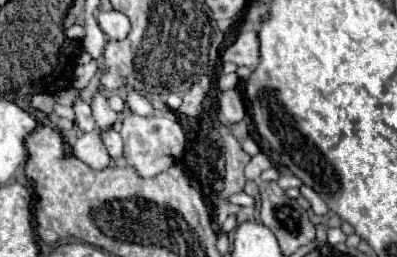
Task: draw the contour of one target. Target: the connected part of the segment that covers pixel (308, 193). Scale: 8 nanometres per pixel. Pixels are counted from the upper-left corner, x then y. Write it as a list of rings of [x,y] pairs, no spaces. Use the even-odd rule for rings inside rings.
[[[303,185],[303,187],[301,187],[301,195],[311,203],[311,209],[313,209],[315,215],[327,215],[327,213],[329,213],[329,207],[325,205],[325,201],[323,201],[311,187]]]

